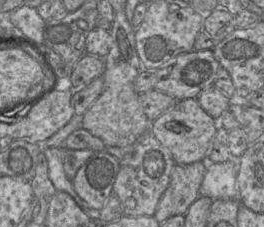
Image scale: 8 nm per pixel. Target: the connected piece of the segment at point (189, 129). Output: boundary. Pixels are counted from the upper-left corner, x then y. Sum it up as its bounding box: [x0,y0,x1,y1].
[149,98,218,164]

